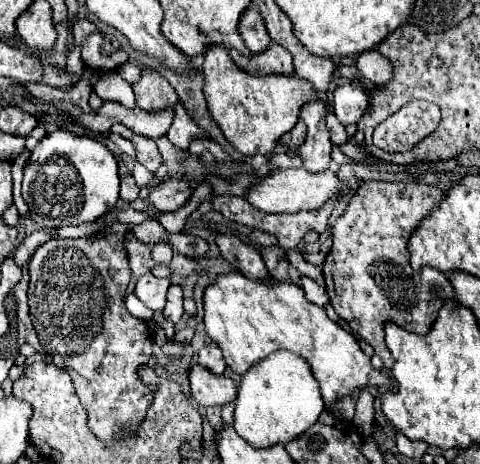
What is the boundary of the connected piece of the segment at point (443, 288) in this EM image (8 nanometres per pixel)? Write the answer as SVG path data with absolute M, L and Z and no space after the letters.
M381 181L363 182L357 190L355 200L349 202L343 216L339 216L333 224L333 246L323 264L323 276L329 300L335 312L349 324L351 332L361 336L375 350L375 354L383 360L385 370L393 368L393 356L385 346L385 330L383 330L385 322L393 322L399 328L405 328L415 334L427 334L439 314L443 300L455 296L447 274L433 268L423 268L423 272L415 272L409 266L409 250L407 250L407 240L411 232L419 226L423 216L429 216L439 206L443 198L445 196L437 186L417 182L409 182L407 186Z

